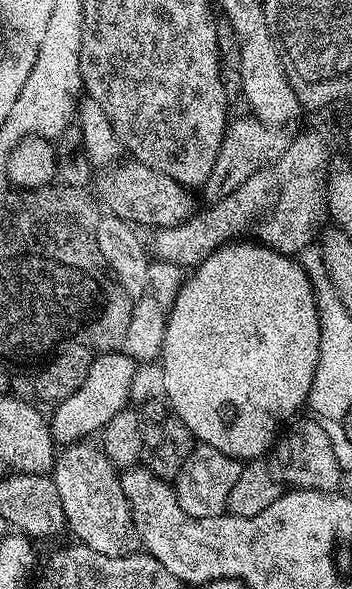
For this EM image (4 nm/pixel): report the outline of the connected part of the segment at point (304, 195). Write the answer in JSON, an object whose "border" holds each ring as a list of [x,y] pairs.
{"border":[[[307,131],[304,135],[297,136],[291,144],[288,142],[284,146],[282,155],[278,155],[272,163],[253,173],[253,177],[249,177],[249,181],[245,181],[241,189],[233,189],[229,197],[210,204],[203,209],[207,211],[200,210],[176,227],[158,228],[152,234],[155,236],[152,237],[151,243],[149,239],[150,254],[160,263],[171,263],[180,269],[194,269],[219,247],[232,242],[236,237],[246,236],[243,235],[246,231],[252,231],[255,234],[252,236],[263,246],[271,247],[282,255],[298,256],[299,252],[316,242],[317,232],[324,226],[325,216],[328,214],[325,180],[329,174],[327,162],[330,159],[331,147],[321,132]]]}

